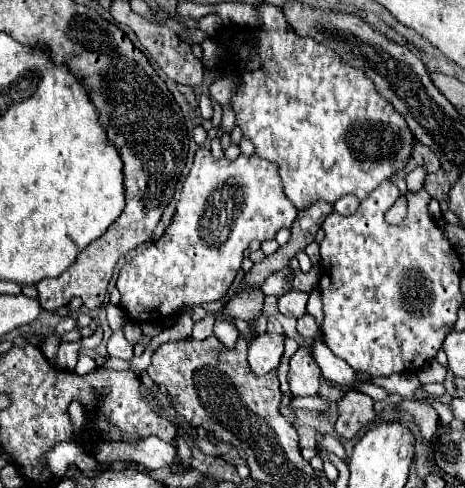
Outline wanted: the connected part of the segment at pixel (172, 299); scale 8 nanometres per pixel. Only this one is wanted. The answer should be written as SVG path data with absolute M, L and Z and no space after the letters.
M199 148L191 172L183 182L177 212L169 228L145 252L127 260L127 264L119 272L117 278L117 290L121 292L119 308L125 310L133 322L157 322L161 318L175 316L177 312L183 312L189 306L221 300L241 268L247 246L253 240L259 242L273 240L277 230L291 228L295 216L297 208L289 198L285 198L281 178L273 162L267 162L257 156L239 156L233 162L225 158L215 160L209 148Z

